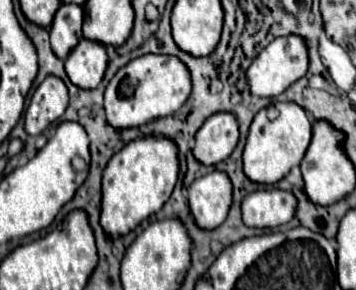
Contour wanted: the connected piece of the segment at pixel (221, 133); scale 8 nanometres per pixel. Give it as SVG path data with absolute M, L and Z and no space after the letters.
M219 112L205 120L197 132L197 142L193 146L195 158L205 164L219 164L231 156L239 140L239 122L233 112Z

